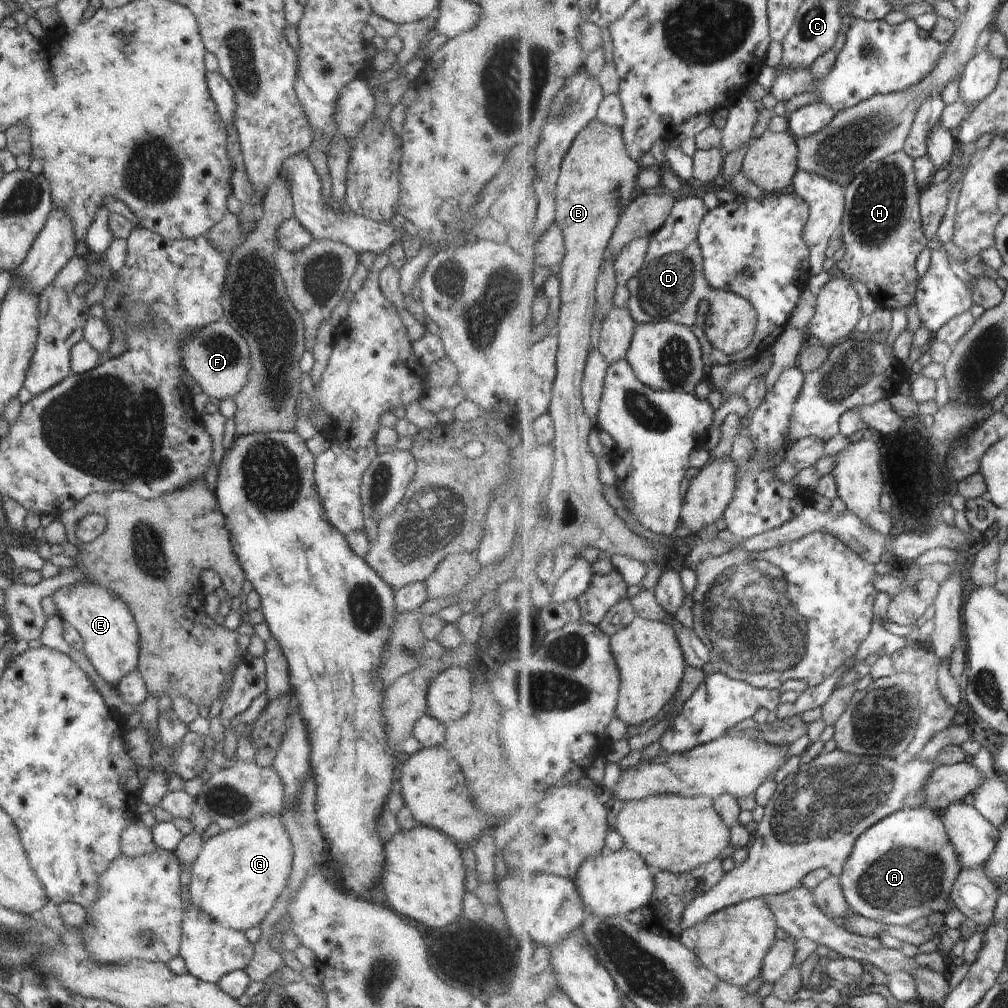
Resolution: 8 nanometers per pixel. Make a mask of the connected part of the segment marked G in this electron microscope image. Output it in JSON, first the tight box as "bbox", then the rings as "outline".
{"bbox":[188,815,294,933],"outline":[[[280,815],[260,816],[256,820],[247,821],[240,827],[221,831],[203,842],[198,858],[192,864],[192,880],[188,886],[188,896],[190,896],[188,900],[192,906],[206,912],[218,924],[240,933],[264,922],[268,912],[274,908],[278,896],[286,888],[290,868],[294,862],[294,846],[292,846],[288,830],[284,828],[280,820]]]}

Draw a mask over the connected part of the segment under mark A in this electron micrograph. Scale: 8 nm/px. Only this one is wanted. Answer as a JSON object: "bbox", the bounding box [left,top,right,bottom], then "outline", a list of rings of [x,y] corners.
{"bbox":[841,806,962,927],"outline":[[[923,806],[896,812],[867,831],[858,840],[841,882],[847,900],[856,913],[884,925],[911,927],[928,919],[935,912],[945,913],[962,872],[960,854],[950,838],[943,814]]]}

